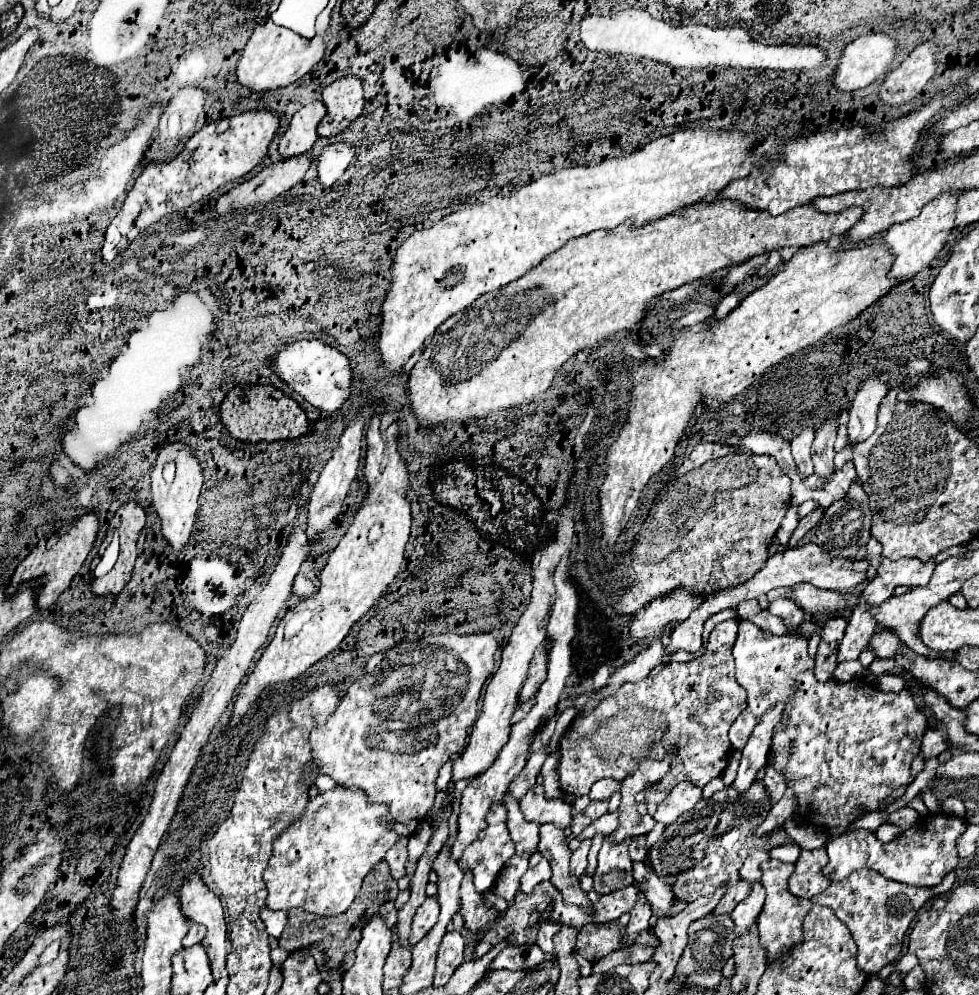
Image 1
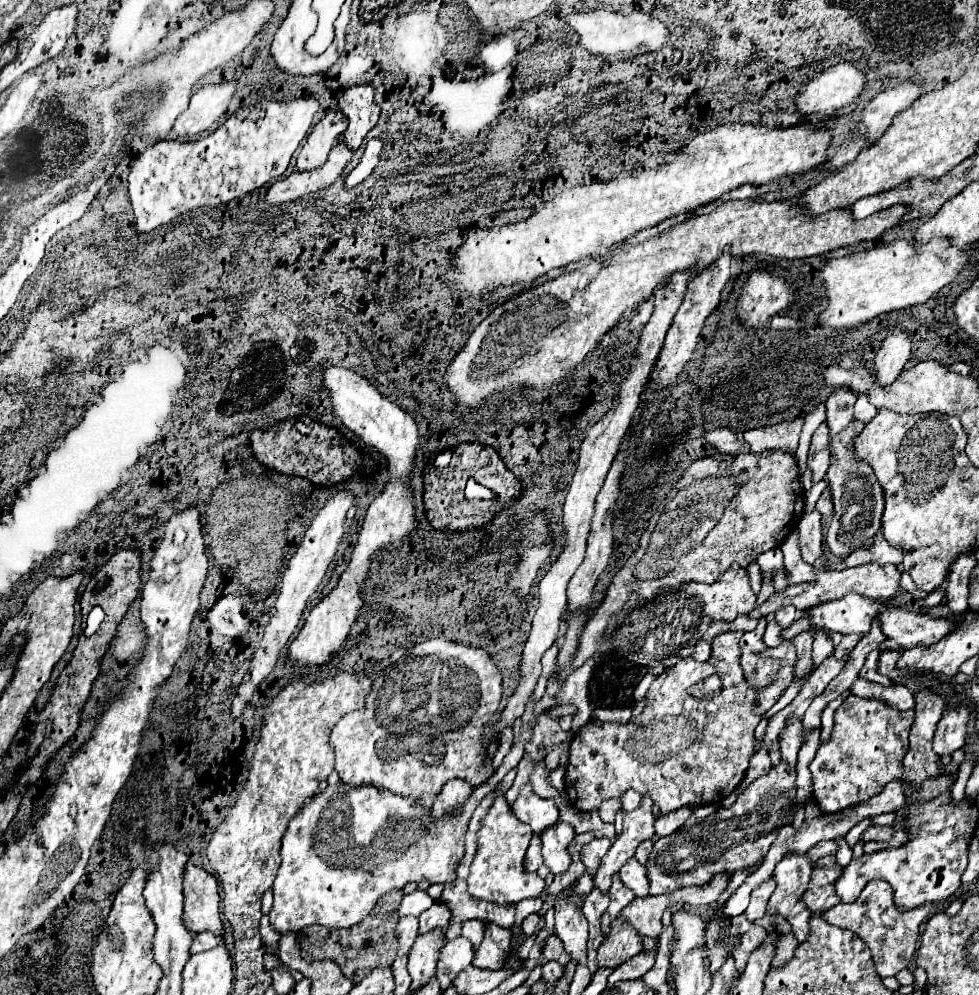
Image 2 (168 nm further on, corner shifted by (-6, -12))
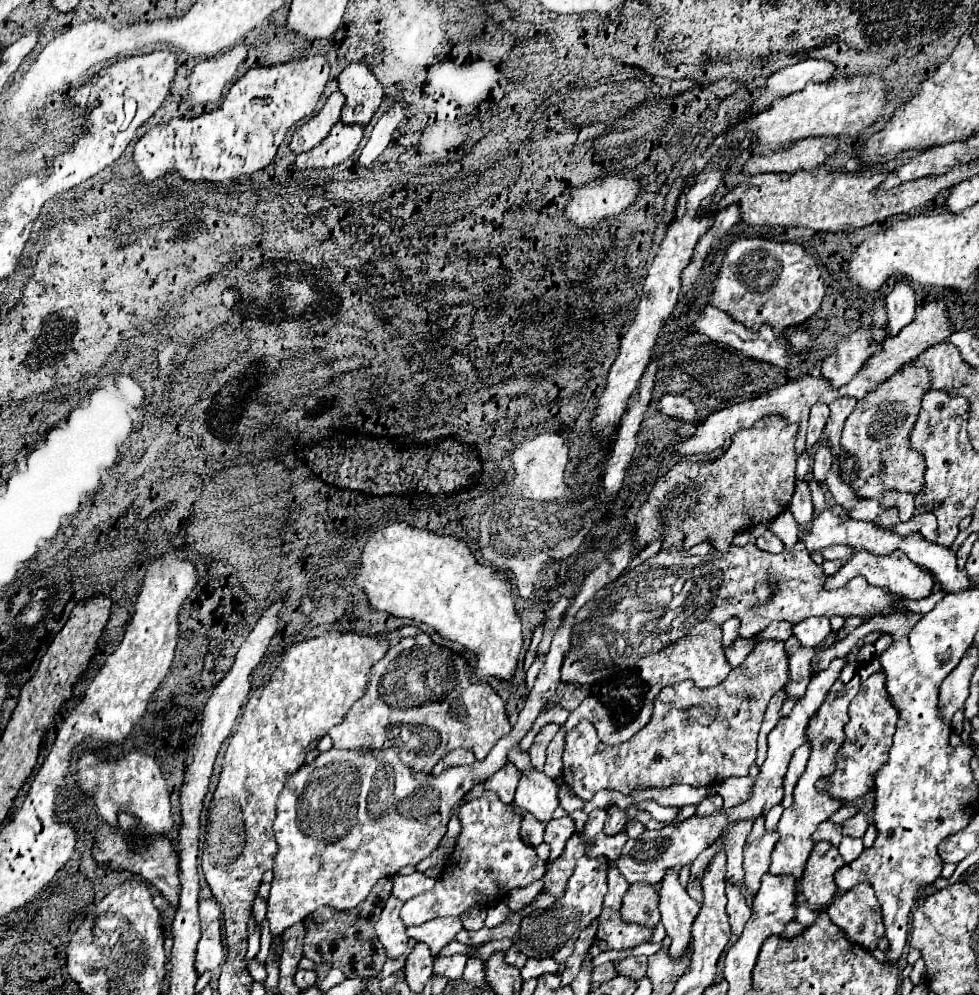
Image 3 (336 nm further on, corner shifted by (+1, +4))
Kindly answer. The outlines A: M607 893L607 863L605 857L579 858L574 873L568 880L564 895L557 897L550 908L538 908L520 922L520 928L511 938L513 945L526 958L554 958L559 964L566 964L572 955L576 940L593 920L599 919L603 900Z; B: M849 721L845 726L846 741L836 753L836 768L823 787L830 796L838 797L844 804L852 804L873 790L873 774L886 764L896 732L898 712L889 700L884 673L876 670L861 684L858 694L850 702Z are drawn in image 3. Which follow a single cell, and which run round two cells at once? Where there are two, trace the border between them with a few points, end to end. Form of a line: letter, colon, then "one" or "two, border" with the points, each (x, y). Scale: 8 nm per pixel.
A: one
B: one

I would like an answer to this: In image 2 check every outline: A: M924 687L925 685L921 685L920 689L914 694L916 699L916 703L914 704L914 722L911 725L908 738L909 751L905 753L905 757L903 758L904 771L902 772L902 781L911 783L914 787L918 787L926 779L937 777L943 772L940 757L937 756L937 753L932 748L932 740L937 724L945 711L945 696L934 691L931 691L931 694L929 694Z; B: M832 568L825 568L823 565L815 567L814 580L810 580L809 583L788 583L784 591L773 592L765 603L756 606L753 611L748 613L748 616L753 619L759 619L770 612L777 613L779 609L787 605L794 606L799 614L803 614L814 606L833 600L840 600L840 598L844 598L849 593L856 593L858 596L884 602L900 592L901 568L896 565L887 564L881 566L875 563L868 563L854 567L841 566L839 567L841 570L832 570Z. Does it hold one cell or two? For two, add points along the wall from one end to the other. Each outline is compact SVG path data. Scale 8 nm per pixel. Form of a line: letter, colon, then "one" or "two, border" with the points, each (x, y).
A: one
B: one

